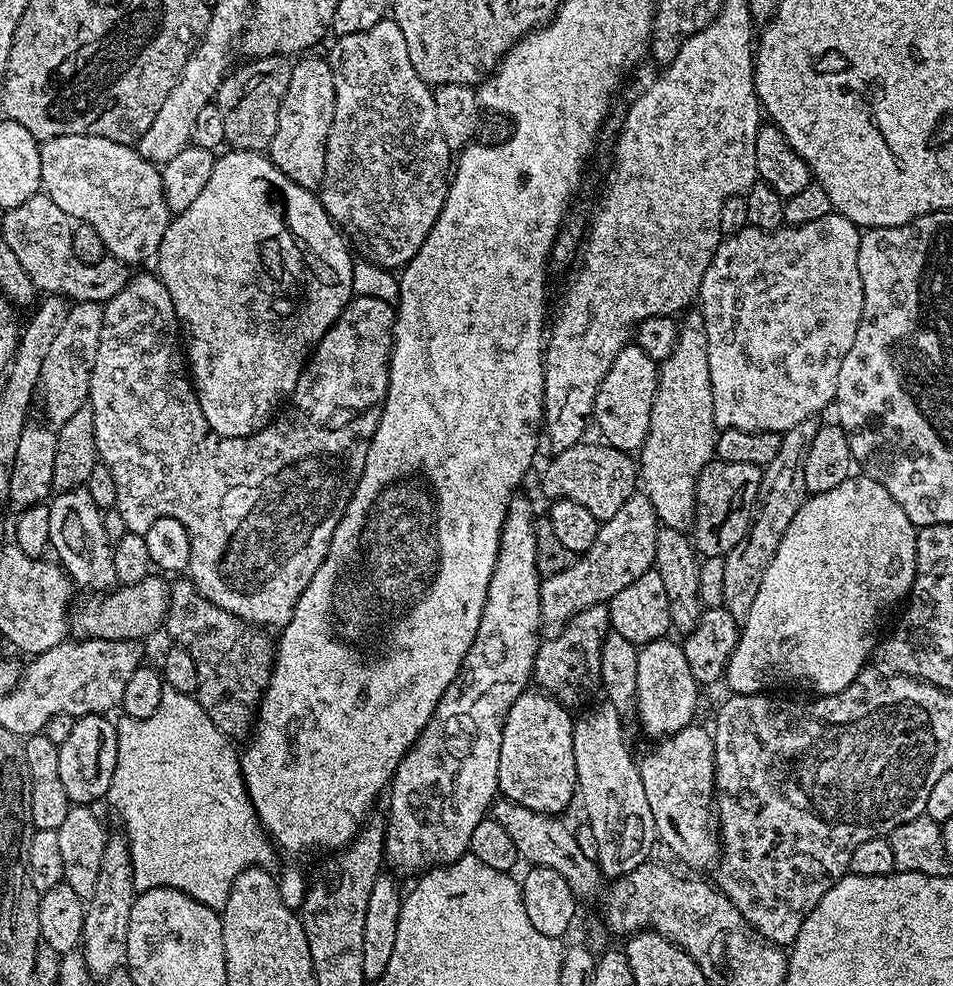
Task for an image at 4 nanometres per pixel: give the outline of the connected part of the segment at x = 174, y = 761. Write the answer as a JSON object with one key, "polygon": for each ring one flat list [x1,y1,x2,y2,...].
{"polygon":[[168,685,163,688,162,702,158,702,158,710,154,710,154,714,150,714,150,718,139,720,138,718,121,715,119,719,115,721,116,733,118,734,118,762,114,770,112,784,108,788,106,800,107,803,112,803,120,811,120,820,124,823,122,832,123,835,128,837,128,849,132,859,134,886,137,893,159,887,177,888,179,892,185,892,190,898,202,902,208,908,221,910,226,906,231,886,233,886,238,874,248,867,254,866,271,869,272,863,275,862,276,855,278,855,275,843,261,826,258,814,248,797,248,791,244,785,244,775,240,769,240,758,237,749,232,749,233,741,225,736,222,730,218,730,218,726,214,726,214,722,210,722,206,710,202,710,202,706,196,701,195,695,179,692]]}

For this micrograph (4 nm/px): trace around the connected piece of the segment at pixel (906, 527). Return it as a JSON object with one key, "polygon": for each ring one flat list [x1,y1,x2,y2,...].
{"polygon":[[863,474,849,476,842,486,809,495,794,514,778,550,766,566,762,586,754,597,750,614,742,621,736,648,730,654,726,684,737,696,763,693,783,676,809,680,813,693,833,696,858,678,881,639,880,627,888,611,907,597,916,577,917,527,906,518,906,510,894,502,890,490]]}

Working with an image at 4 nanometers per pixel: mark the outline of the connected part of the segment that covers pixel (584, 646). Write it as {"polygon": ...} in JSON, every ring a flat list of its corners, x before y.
{"polygon":[[595,604,574,614,568,623,557,631,560,632,557,636,550,637,545,644,543,641,537,647,532,667,535,687,554,697,569,710,587,705,587,700,600,688,600,641,602,634,609,631,609,628,608,609,603,604]]}

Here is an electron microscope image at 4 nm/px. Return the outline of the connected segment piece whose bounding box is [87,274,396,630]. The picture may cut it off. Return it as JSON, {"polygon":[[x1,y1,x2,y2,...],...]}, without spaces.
{"polygon":[[133,275,122,291,114,294,114,298,107,300,103,310,101,338,98,341,97,358,94,359,87,403,94,414,94,438,99,463,108,466,110,473,114,476,117,490,115,508,121,512,128,531,141,534,150,530,150,526,154,526,158,518,178,518,178,522,182,522,182,526,186,526,190,534,192,549,188,572,196,589,207,600,214,602,216,606,222,606,222,610,242,618,247,624,263,626,268,630,283,629,284,625,290,622,292,611,296,609,300,595,306,590,306,586,310,586,310,578,314,578,318,566,322,566,330,550,334,530,338,530,338,522,342,522,342,514,358,486,358,478,362,478,362,466,366,466,366,450,369,442,372,441,372,435,376,433,376,427,380,421,380,407,388,393,388,364,392,360,392,345,396,331,395,307,382,302,382,298,356,296,349,300,340,317,334,322,334,326,326,330,326,334,312,349,312,355,308,357,308,362,304,365,296,383,296,389,292,391,283,411,260,431,238,438,220,436,206,422,206,414,202,414,200,399,196,397,196,389,190,379,189,369,186,367,186,352,181,344,182,325,176,318,170,290,166,290,159,275]]}

